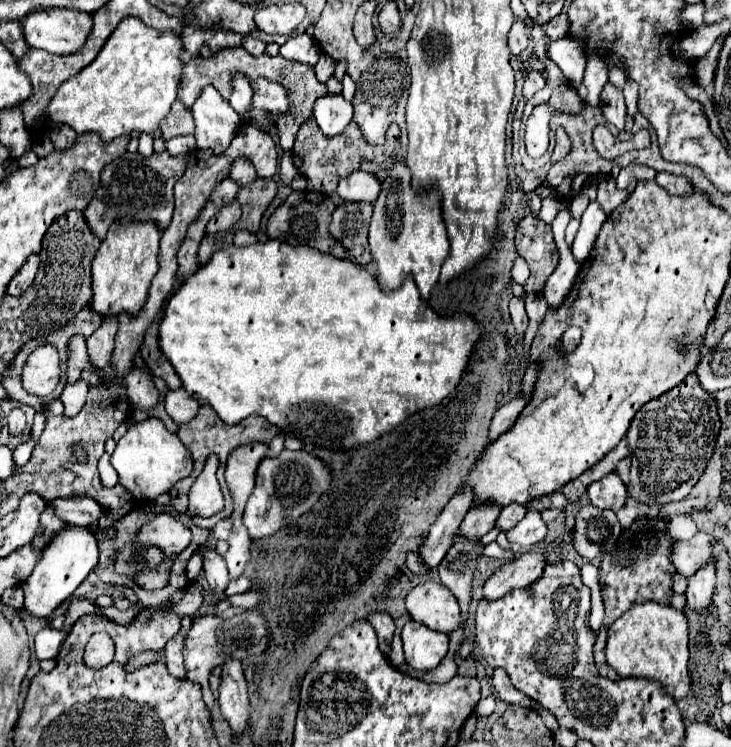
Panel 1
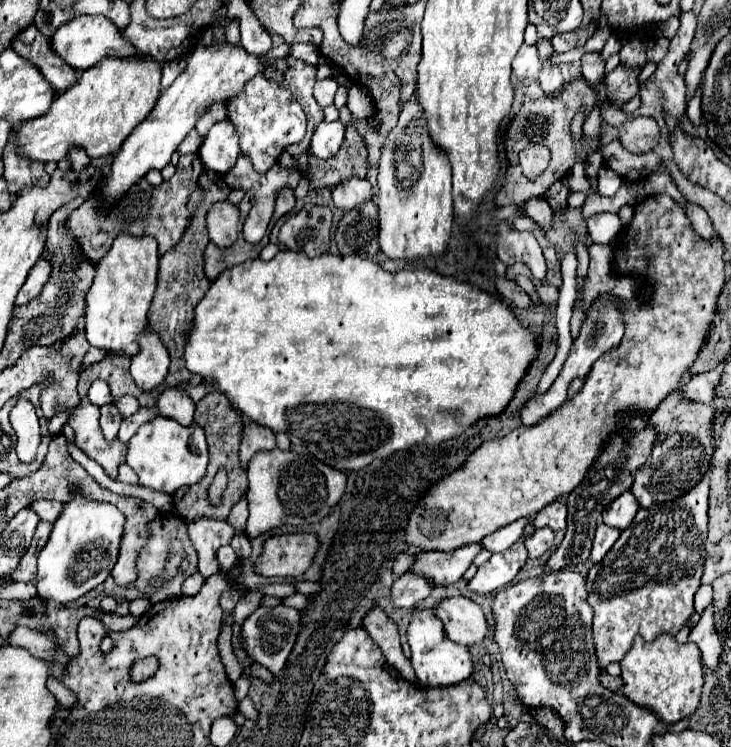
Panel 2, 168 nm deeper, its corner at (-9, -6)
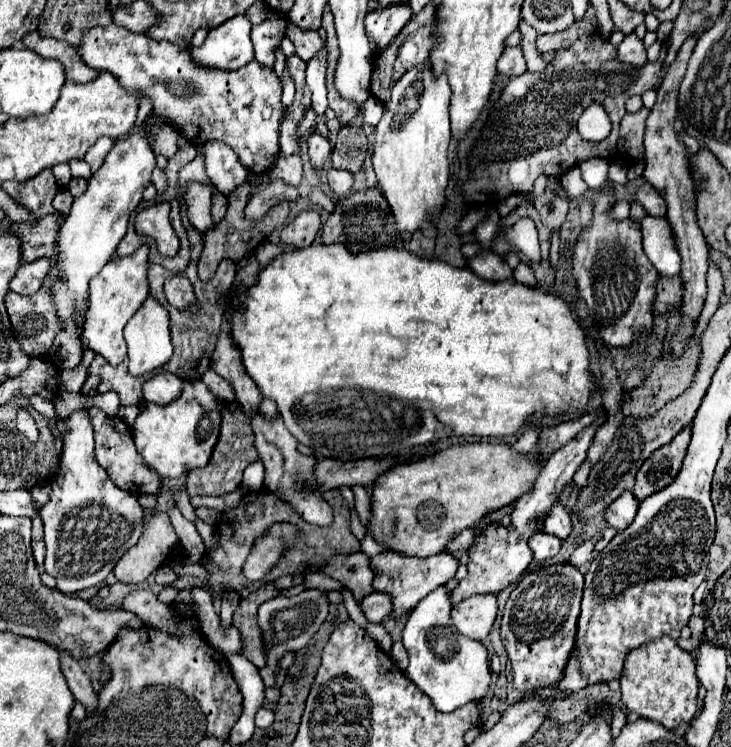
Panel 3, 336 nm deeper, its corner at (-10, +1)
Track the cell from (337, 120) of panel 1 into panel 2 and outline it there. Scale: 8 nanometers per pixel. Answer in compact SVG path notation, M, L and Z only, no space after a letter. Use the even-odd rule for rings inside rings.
M339 119L337 121L331 121L331 123L329 121L319 123L319 127L313 133L311 149L309 151L315 157L319 157L319 159L333 157L339 151L343 139L345 139L345 129L347 129L345 123L341 123Z

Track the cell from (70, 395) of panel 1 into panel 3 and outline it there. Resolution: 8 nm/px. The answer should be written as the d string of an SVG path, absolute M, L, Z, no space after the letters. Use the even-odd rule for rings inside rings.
M92 406L88 408L90 420L94 426L94 440L96 440L96 460L98 464L108 472L108 476L118 484L118 488L124 488L134 494L158 494L160 488L160 476L140 460L140 454L136 452L134 440L132 440L132 430L126 426L120 418L110 418L106 416L100 408Z

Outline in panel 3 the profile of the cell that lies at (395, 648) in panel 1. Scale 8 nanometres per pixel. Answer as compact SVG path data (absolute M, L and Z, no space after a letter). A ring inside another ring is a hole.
M394 636L394 652L392 652L392 658L394 658L396 666L404 672L406 666L408 666L408 654L406 654L406 650L404 650L404 646L402 646L400 640L402 640L402 636Z

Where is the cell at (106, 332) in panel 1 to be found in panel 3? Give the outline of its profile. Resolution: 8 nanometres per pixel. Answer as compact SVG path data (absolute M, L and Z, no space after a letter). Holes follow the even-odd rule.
M88 350L86 352L86 358L84 358L84 364L78 370L62 370L59 373L60 387L69 392L78 392L82 388L82 382L86 380L86 372L88 372L88 366L90 366L90 358L94 358L94 354Z

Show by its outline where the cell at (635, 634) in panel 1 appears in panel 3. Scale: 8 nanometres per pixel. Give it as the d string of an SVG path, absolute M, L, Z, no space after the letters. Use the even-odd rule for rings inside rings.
M662 636L650 644L632 650L626 658L620 686L622 704L628 712L658 722L668 730L676 730L682 722L688 724L698 710L700 682L696 680L696 666L690 654L684 652L670 636Z

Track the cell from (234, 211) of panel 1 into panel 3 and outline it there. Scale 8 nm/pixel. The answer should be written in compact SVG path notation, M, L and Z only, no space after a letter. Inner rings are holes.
M188 182L184 188L184 202L186 202L186 216L188 222L202 234L214 228L212 216L210 216L210 202L212 200L212 188L202 182Z

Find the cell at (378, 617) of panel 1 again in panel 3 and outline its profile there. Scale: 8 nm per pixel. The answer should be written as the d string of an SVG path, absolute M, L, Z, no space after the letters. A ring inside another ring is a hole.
M364 552L348 554L348 556L332 556L326 564L320 566L320 572L340 580L354 596L360 600L366 594L372 594L372 570L370 558Z

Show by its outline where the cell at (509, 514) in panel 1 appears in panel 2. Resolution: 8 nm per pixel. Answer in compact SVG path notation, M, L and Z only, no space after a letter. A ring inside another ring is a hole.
M519 519L515 523L509 523L501 529L497 529L495 533L487 535L481 539L481 545L489 551L503 551L507 547L511 547L515 541L519 541L519 537L523 537L523 527L527 527L531 523L531 519Z

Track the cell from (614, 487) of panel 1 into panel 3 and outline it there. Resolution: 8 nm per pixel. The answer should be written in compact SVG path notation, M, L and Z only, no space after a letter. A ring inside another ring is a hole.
M624 492L620 494L606 510L606 522L616 528L618 532L622 532L624 528L628 528L628 524L632 524L634 516L638 510L638 500L634 498L632 492Z

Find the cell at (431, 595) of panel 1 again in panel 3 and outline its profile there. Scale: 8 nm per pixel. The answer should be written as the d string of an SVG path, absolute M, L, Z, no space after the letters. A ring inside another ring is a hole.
M476 594L452 608L452 620L460 634L472 640L484 640L496 620L498 602L494 594Z

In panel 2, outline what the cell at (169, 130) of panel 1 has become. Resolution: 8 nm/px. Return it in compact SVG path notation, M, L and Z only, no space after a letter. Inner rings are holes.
M191 129L191 131L187 133L187 137L183 139L183 143L177 147L177 151L179 151L181 155L197 153L197 151L199 151L199 145L201 145L201 137L199 137L199 133L197 133L195 129Z

